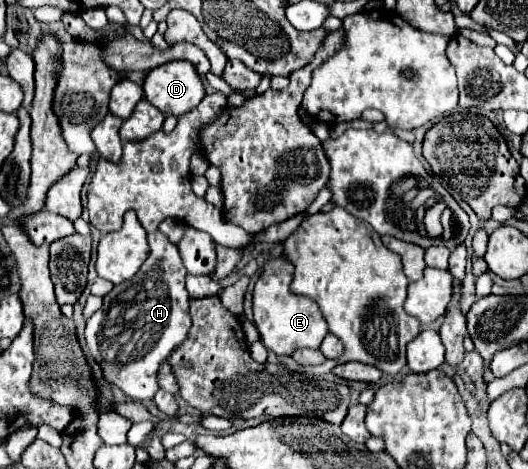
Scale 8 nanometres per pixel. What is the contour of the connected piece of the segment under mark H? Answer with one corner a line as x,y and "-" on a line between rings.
161,230
151,232
147,240
151,248
149,258
133,278
113,286
85,328
89,354
101,366
103,378
125,396
143,402
155,398
161,362
169,360
171,352
183,344
191,326
189,294
185,290
187,272
177,246
173,246

